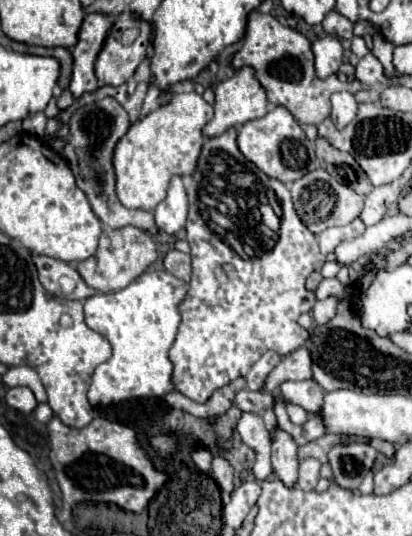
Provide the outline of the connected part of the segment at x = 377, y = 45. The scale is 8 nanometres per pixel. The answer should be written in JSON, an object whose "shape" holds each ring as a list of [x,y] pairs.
{"shape":[[[380,32],[374,34],[374,48],[372,48],[372,54],[382,62],[384,70],[388,74],[396,74],[396,70],[392,68],[392,52],[394,52],[394,44],[390,44]]]}

